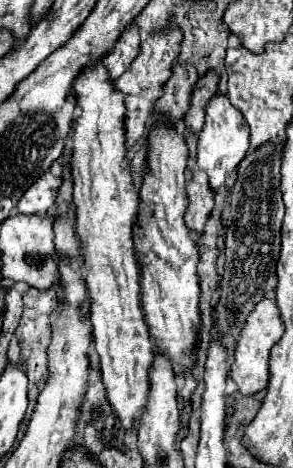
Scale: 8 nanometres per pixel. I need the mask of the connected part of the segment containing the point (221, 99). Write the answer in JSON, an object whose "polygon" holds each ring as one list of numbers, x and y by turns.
{"polygon":[[215,94,207,108,205,108,205,126,199,134,199,144,197,144,197,166,207,172,209,184,213,190,225,184,227,172,233,172,237,164,243,160,245,152,249,150,249,124,245,124,243,114,233,108,229,98,225,94]]}

